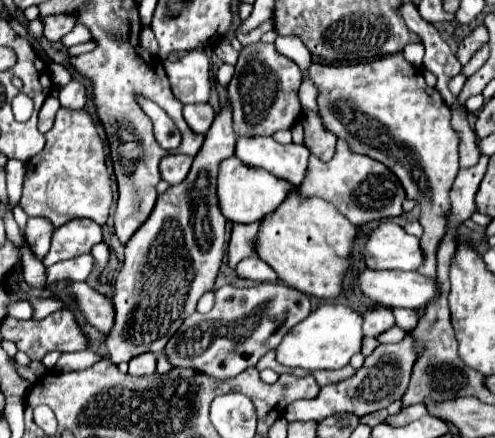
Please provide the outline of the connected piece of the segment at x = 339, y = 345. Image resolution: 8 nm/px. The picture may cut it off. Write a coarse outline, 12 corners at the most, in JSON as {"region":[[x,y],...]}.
{"region":[[322,304],[278,344],[288,368],[336,370],[360,352],[362,316]]}

